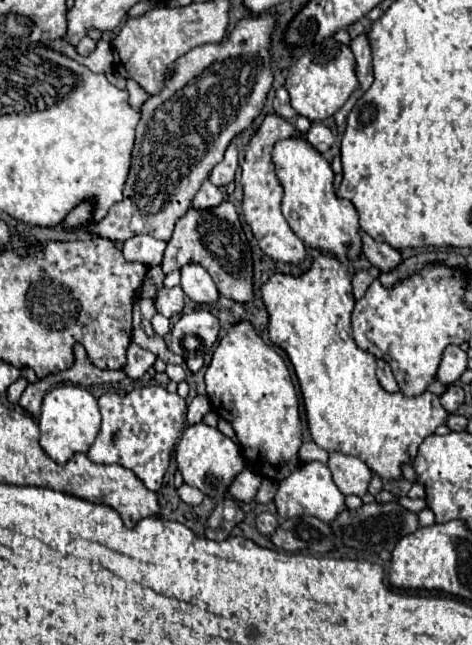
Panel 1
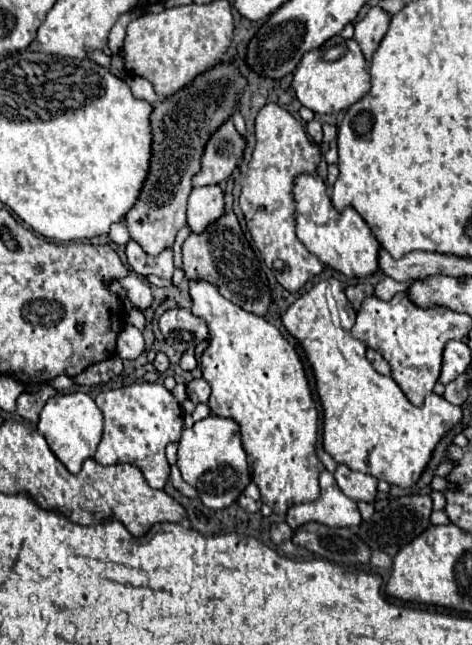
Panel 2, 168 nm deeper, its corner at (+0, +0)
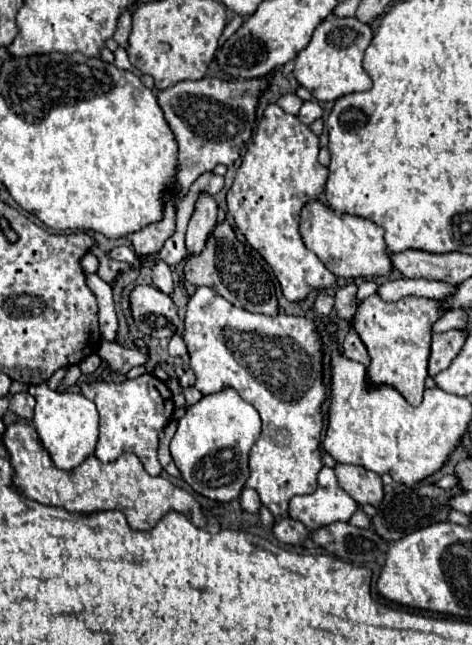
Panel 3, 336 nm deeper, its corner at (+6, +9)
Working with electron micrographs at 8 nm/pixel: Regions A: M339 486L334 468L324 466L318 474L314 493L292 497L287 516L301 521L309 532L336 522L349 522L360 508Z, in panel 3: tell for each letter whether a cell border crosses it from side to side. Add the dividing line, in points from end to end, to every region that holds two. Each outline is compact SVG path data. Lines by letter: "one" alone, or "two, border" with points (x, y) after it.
A: one

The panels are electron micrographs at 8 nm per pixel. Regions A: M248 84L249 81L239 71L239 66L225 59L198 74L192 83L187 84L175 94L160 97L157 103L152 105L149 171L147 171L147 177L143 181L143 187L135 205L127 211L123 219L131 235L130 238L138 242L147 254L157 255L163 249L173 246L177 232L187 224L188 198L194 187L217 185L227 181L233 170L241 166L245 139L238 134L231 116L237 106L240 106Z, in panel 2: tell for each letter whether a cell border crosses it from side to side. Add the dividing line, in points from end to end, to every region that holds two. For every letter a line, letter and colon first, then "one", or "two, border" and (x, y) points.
A: two, border (230, 119), (228, 118), (208, 139), (200, 160), (199, 171), (192, 178), (194, 186)

